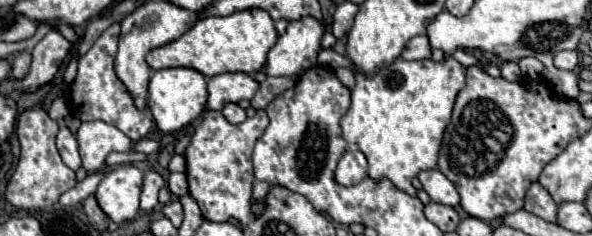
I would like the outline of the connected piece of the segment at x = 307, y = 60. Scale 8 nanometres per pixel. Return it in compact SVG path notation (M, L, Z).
M315 17L289 21L287 31L277 39L267 55L267 75L295 75L317 65L319 43L325 23Z

